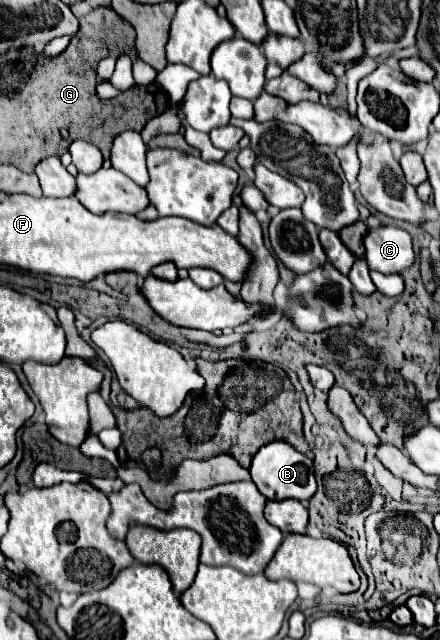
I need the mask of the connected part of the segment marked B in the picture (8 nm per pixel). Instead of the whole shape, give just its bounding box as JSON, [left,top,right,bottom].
[249,441,317,501]

